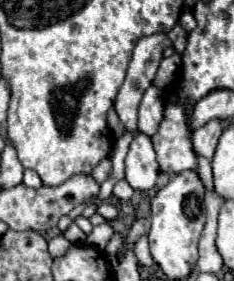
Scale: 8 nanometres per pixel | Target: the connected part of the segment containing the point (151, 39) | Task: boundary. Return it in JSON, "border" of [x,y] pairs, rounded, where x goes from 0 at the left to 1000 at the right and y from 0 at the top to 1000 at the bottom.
{"border":[[[658,117],[658,125],[607,132],[573,167],[573,196],[564,196],[564,217],[538,260],[538,288],[513,310],[496,359],[487,359],[496,402],[538,473],[581,459],[581,388],[598,374],[598,345],[650,302],[650,281],[667,267],[675,224],[709,167],[735,167],[735,146],[718,139],[709,117]]]}

